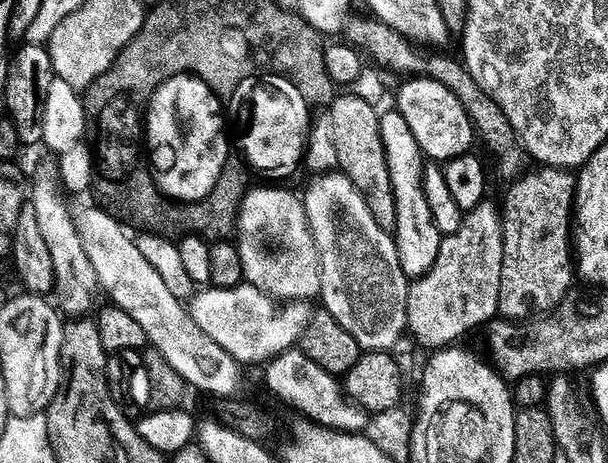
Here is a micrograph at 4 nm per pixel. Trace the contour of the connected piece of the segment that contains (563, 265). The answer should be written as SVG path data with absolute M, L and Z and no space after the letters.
M544 165L536 168L538 171L526 170L519 179L508 189L503 202L503 238L501 248L503 249L503 281L499 289L499 315L510 323L524 323L538 317L544 317L554 311L563 302L566 295L574 290L573 287L573 219L575 223L575 208L579 203L579 179L572 170L564 167L546 167Z

